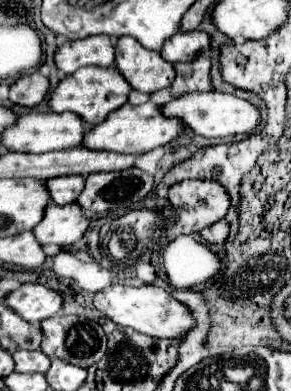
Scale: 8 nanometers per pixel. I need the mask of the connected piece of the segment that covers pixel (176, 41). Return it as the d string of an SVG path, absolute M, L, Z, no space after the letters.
M203 30L193 32L177 32L173 38L165 42L161 48L161 56L167 62L193 62L201 52L211 48L211 36Z

